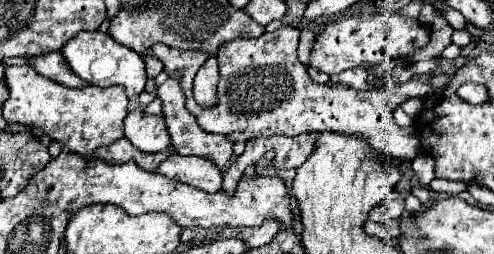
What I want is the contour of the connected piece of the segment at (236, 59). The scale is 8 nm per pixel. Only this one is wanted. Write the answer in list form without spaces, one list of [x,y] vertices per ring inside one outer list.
[[[282,26],[276,32],[266,32],[258,38],[236,38],[224,44],[218,56],[218,104],[212,108],[202,108],[192,96],[192,80],[210,54],[202,50],[182,52],[164,44],[156,44],[152,50],[156,58],[162,60],[168,76],[180,74],[186,108],[196,116],[198,124],[206,132],[224,134],[230,142],[334,130],[360,134],[372,142],[374,150],[400,160],[410,162],[424,154],[420,138],[416,138],[416,128],[400,128],[392,118],[392,110],[406,98],[430,94],[432,88],[426,82],[412,78],[398,86],[386,82],[382,88],[360,92],[342,84],[318,84],[308,76],[308,68],[298,60],[298,34],[298,28]]]

